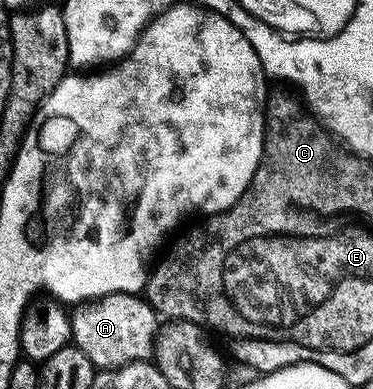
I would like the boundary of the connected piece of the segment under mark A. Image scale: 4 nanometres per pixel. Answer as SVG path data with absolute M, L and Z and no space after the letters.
M108 293L80 302L74 309L77 310L71 313L72 344L83 351L98 370L115 369L132 361L149 361L152 358L159 317L148 300L131 293Z

